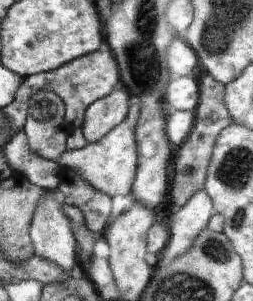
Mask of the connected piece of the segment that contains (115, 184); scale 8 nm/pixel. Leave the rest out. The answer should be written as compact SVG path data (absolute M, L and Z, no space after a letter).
M131 94L130 107L127 117L115 129L111 129L101 141L89 143L77 150L67 150L57 159L61 172L74 172L95 191L101 191L110 198L115 195L129 195L132 191L133 180L137 173L138 155L135 139L135 128L139 119L141 101L135 94Z

